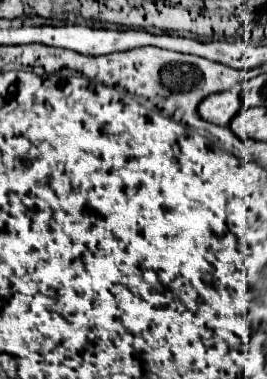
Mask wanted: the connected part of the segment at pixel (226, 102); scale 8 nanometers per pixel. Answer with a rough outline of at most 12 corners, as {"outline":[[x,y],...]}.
{"outline":[[239,90],[211,94],[199,118],[229,126],[241,112]]}

